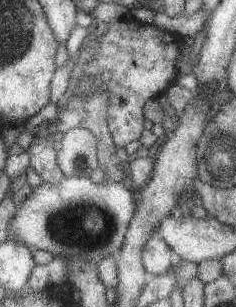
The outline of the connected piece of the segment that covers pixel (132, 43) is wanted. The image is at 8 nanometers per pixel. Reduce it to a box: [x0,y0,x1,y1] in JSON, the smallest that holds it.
[64,19,182,149]

